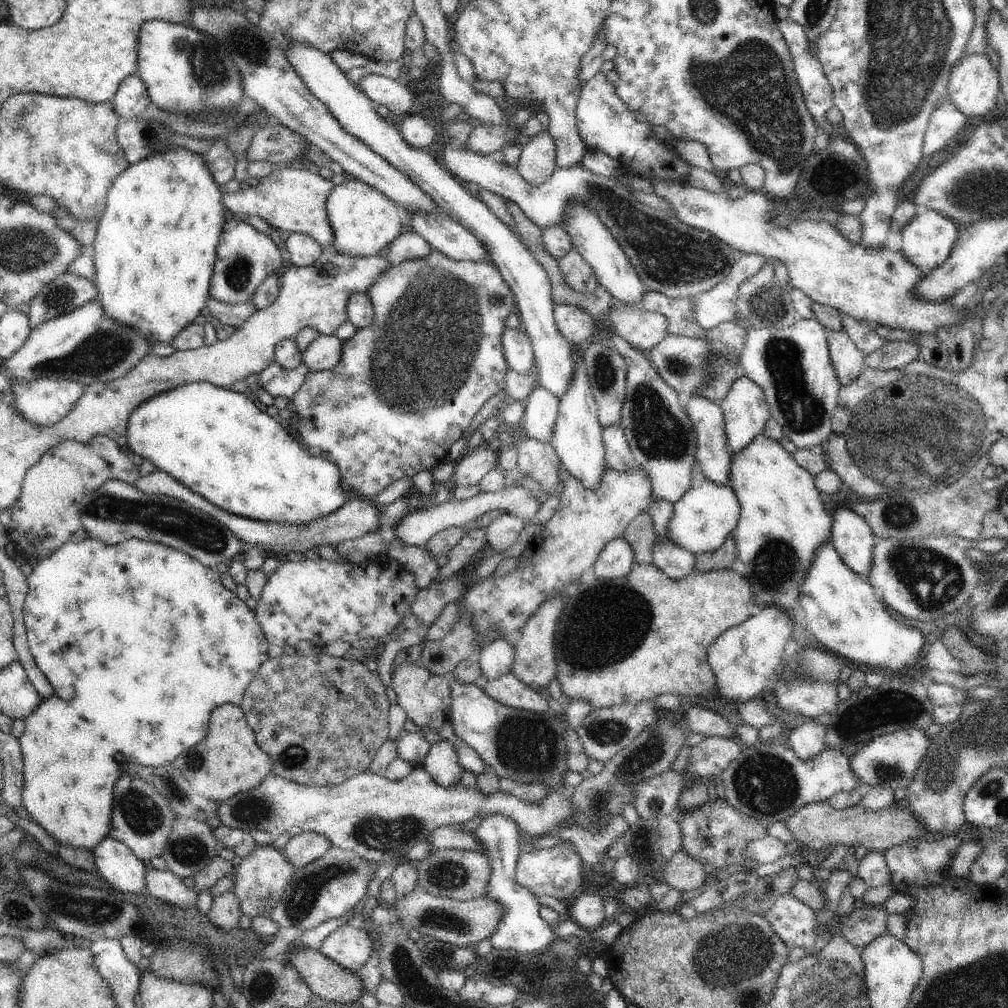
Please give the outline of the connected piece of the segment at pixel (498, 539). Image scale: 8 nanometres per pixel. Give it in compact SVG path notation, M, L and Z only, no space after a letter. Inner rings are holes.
M514 514L496 518L487 528L489 552L506 552L510 550L524 528L526 521Z

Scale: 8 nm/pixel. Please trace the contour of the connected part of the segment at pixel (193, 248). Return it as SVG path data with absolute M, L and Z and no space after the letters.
M184 147L166 149L165 151L147 156L136 164L131 164L110 187L106 199L106 208L100 217L95 234L95 241L90 253L96 268L95 280L99 292L98 299L102 301L107 317L118 320L119 323L138 329L152 344L170 342L182 329L185 329L209 299L209 282L217 257L217 246L221 239L223 224L228 220L229 213L223 203L221 185L216 182L213 172L208 168L202 153L192 152Z

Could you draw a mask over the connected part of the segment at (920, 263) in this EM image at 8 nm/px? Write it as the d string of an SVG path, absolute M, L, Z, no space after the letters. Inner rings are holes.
M921 209L902 227L902 256L928 274L947 260L961 229L932 209Z

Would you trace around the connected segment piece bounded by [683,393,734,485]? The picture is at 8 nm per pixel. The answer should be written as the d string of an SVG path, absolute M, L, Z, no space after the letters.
M698 393L685 394L683 402L689 421L695 428L697 438L696 460L702 465L706 478L719 485L728 484L731 458L734 452L730 448L728 437L726 436L723 410L720 403Z

